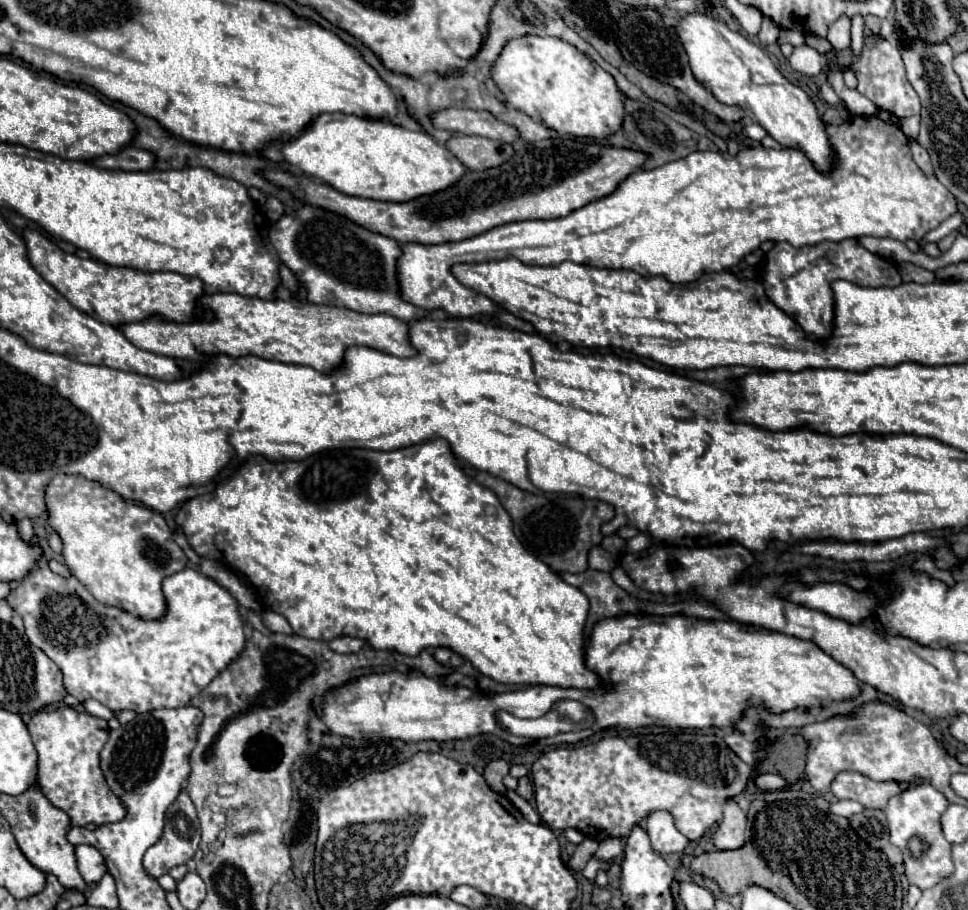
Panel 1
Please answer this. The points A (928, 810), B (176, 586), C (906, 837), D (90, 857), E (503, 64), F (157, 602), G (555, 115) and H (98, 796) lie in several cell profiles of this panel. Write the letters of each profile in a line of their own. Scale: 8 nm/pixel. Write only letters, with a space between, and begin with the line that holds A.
A C
B
D
E G
F
H

